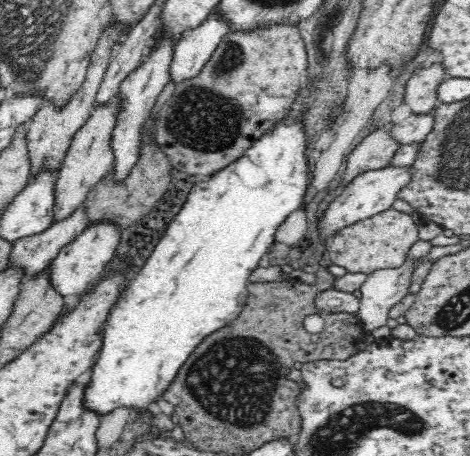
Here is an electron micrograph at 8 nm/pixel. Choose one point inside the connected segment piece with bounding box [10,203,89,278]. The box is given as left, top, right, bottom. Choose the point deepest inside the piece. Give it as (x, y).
(33, 253)

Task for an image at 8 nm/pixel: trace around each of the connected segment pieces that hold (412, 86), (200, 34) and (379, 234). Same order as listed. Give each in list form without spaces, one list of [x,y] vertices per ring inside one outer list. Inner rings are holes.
[[[440,64],[420,72],[413,70],[406,81],[403,96],[403,103],[410,106],[411,114],[431,114],[436,108],[437,88],[444,78],[446,72]]]
[[[218,9],[192,30],[186,30],[174,46],[174,62],[170,66],[170,78],[180,82],[195,77],[210,60],[212,53],[226,34],[231,32],[231,25]]]
[[[395,209],[385,210],[373,217],[356,222],[339,230],[332,242],[325,245],[326,255],[336,266],[342,266],[350,274],[366,274],[388,268],[400,268],[410,248],[419,239],[418,221],[416,215],[408,215]]]

